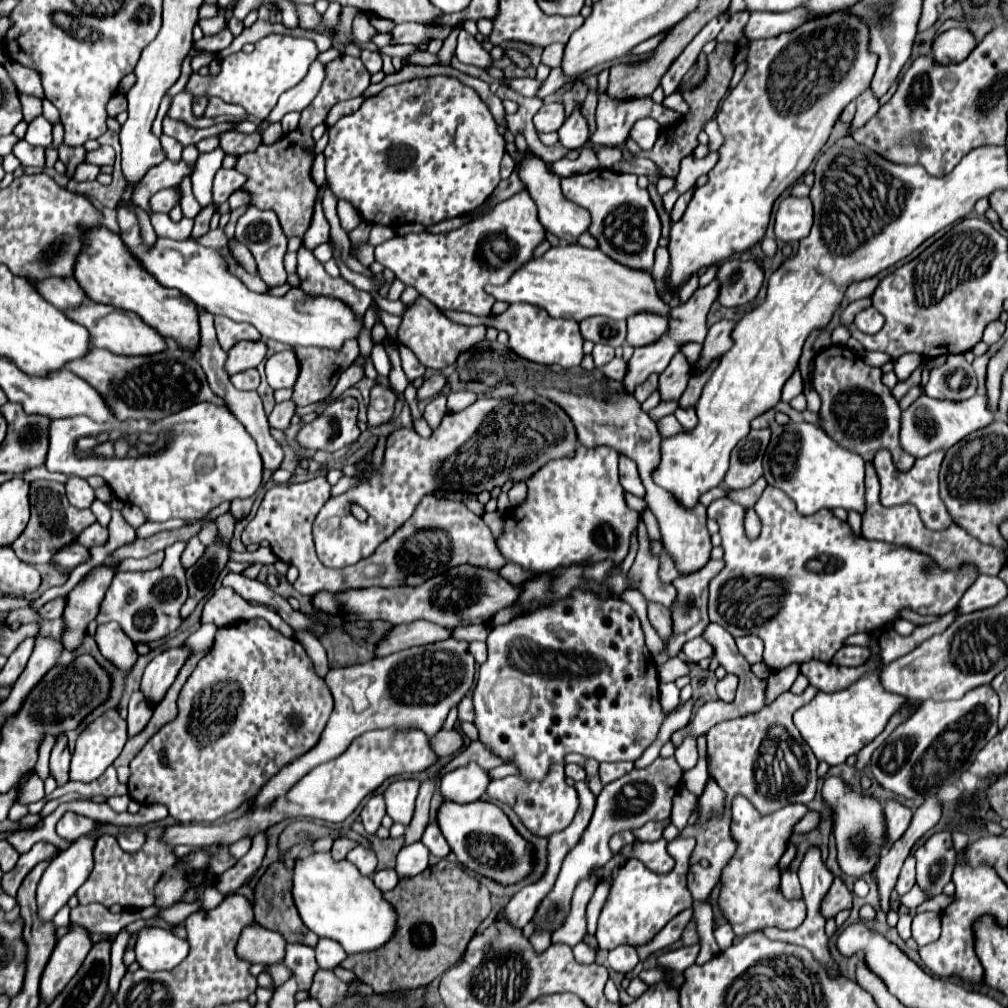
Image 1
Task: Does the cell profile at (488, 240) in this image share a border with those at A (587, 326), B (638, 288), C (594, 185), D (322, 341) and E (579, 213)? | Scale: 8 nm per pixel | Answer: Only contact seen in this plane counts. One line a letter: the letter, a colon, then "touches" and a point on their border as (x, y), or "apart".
A: apart
B: touches (504, 283)
C: apart
D: apart
E: touches (536, 210)

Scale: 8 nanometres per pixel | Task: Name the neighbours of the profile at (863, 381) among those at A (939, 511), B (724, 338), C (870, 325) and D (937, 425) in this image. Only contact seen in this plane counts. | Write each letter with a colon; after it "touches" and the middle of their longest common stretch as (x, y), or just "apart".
A: touches (892, 461)
B: apart
C: apart
D: touches (899, 440)

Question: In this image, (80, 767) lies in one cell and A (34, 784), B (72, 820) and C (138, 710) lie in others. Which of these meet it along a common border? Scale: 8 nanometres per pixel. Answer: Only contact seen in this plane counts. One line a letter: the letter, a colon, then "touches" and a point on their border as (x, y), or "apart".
A: apart
B: apart
C: touches (126, 730)

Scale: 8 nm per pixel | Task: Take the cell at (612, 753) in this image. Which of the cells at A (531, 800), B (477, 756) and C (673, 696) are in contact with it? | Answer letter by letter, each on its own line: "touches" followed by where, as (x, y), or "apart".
A: touches (541, 780)
B: touches (490, 751)
C: touches (659, 699)

